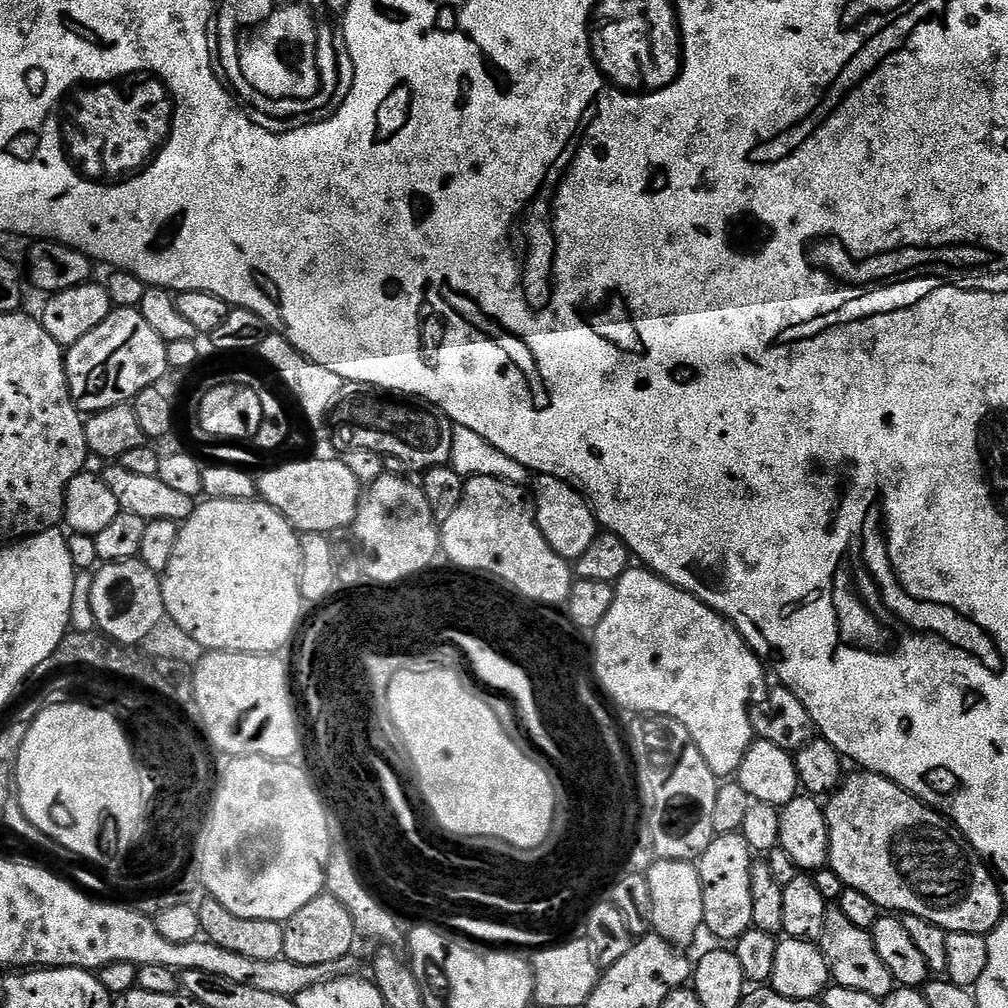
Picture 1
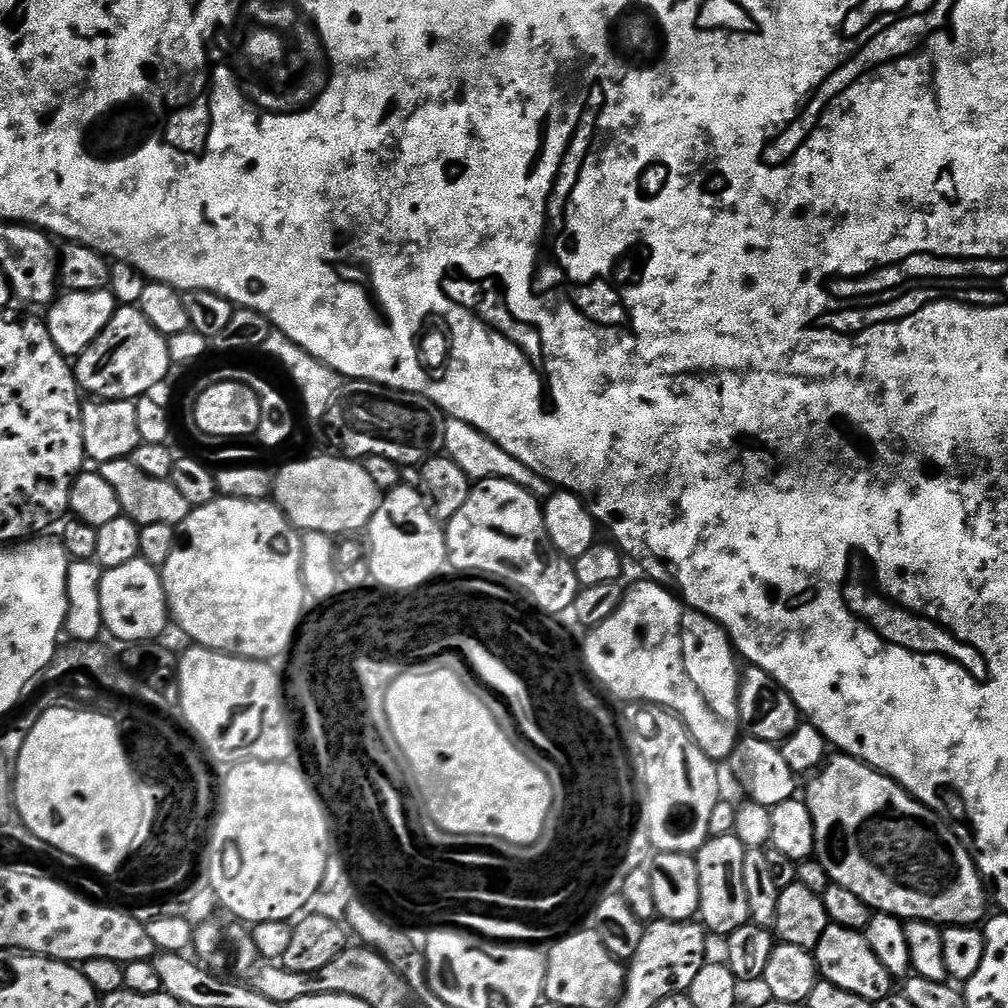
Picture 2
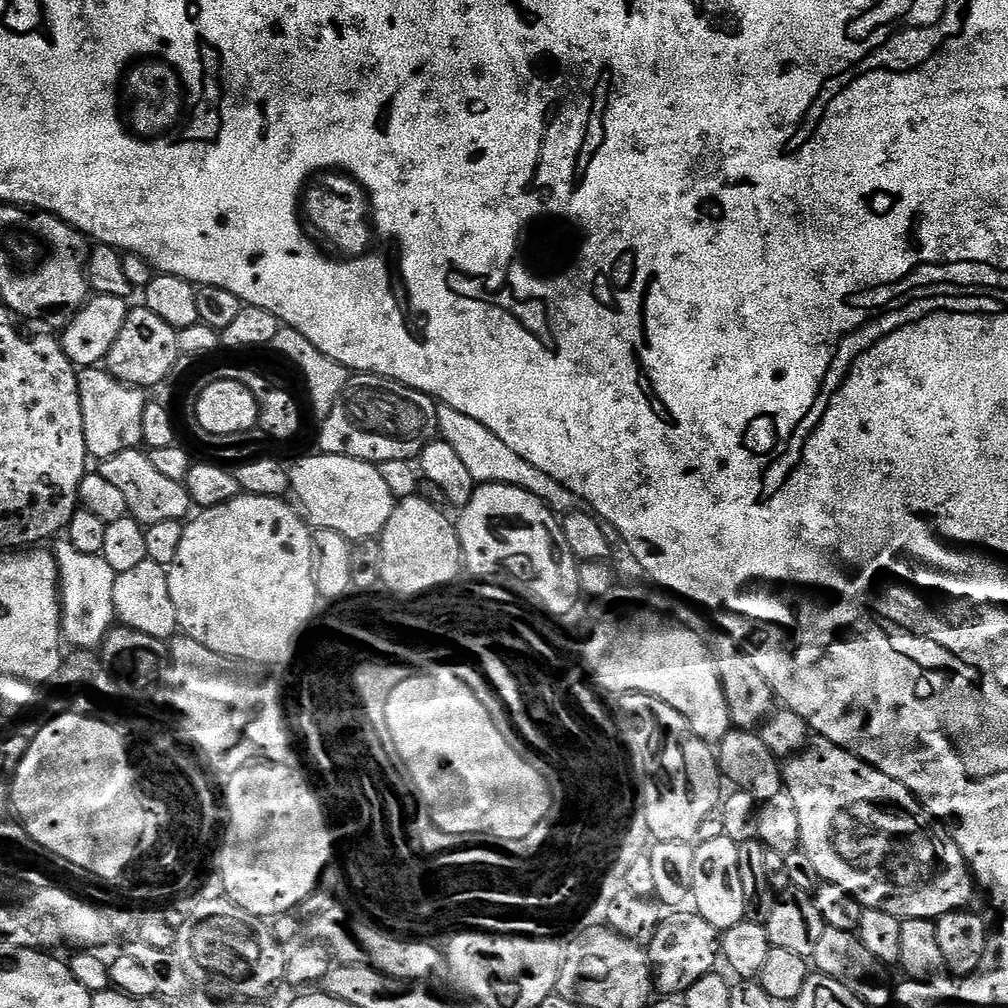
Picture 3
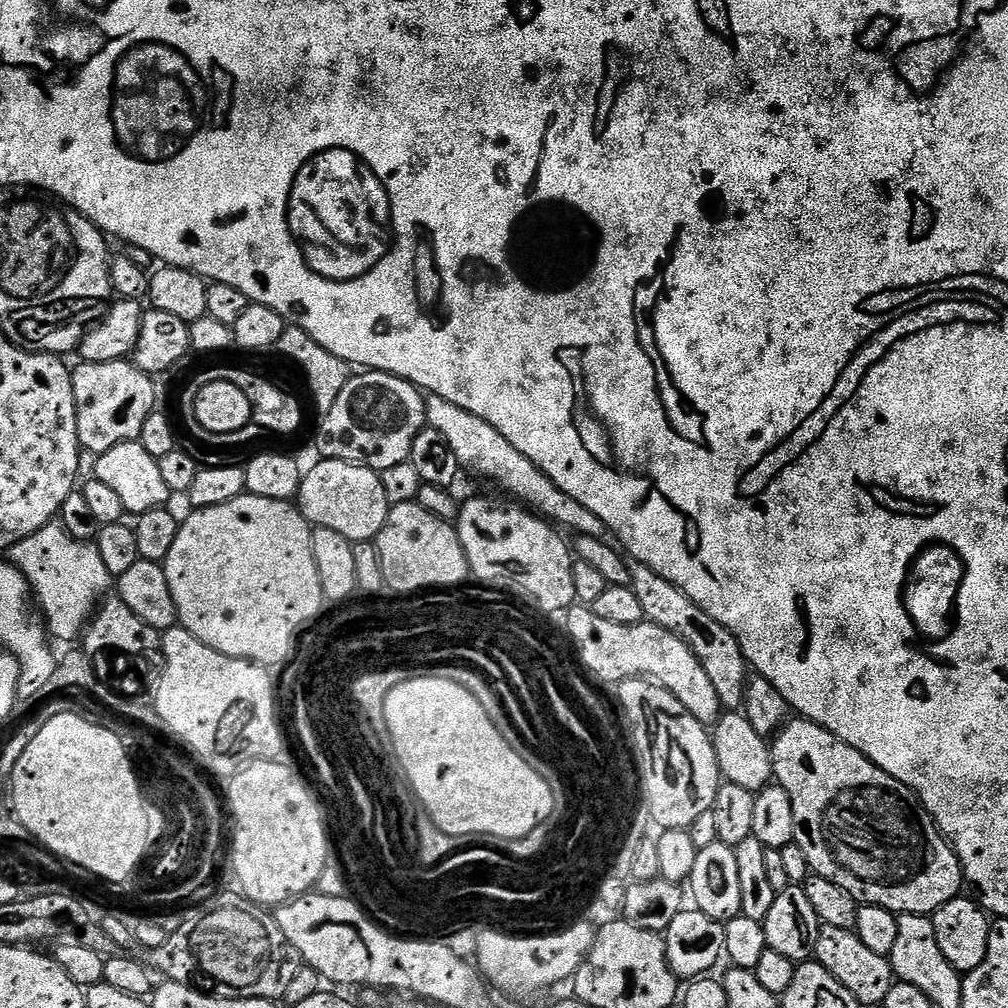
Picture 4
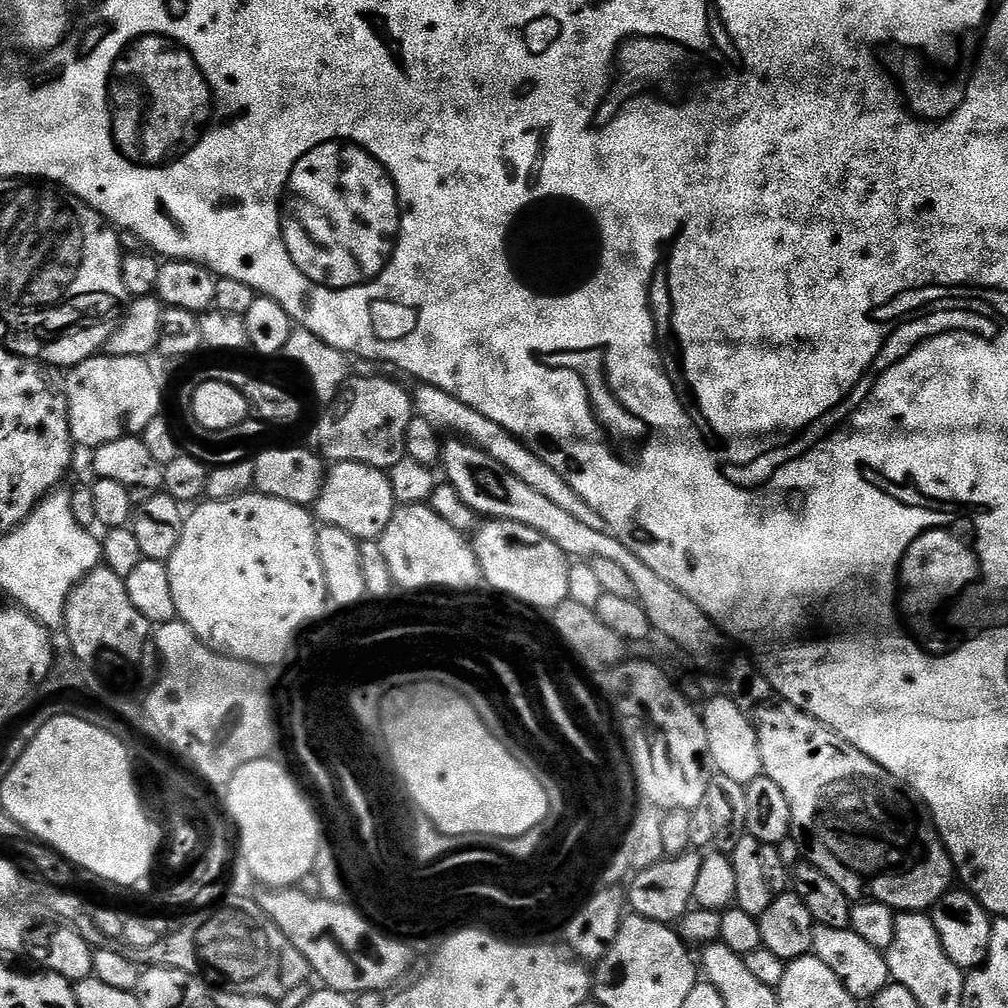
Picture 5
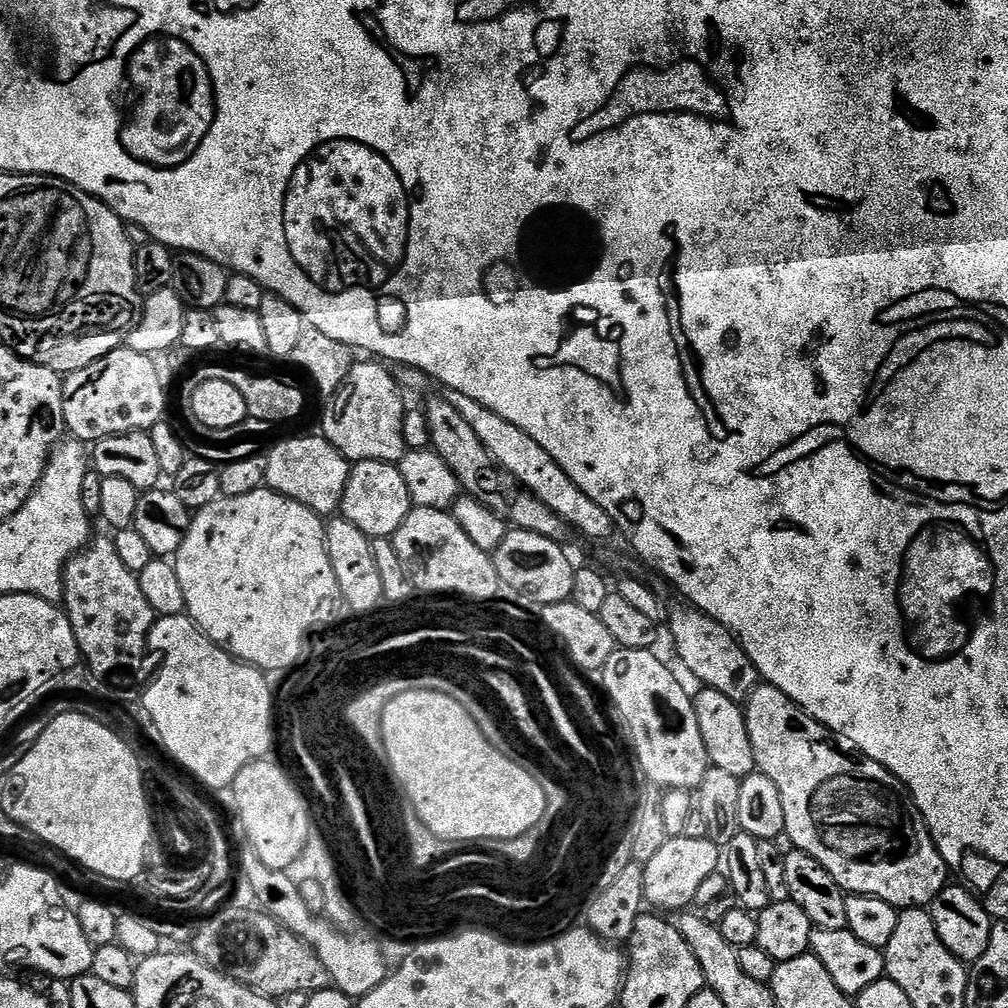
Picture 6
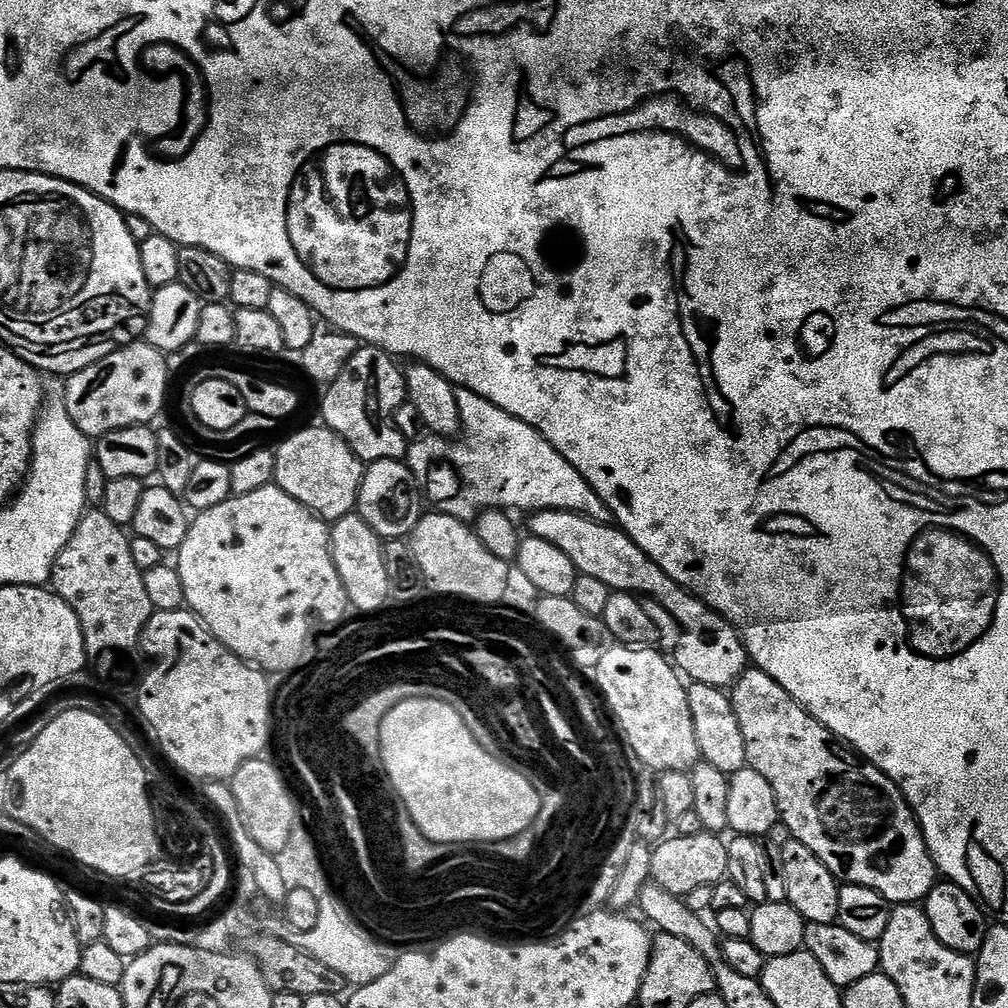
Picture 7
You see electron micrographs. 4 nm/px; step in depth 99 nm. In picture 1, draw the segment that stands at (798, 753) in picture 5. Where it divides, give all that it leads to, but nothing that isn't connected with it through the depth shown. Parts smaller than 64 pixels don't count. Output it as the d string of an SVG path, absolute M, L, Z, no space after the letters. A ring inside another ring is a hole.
M856 770L853 776L845 775L840 787L827 797L824 817L828 823L828 833L830 834L827 867L841 879L845 888L862 890L862 894L866 894L866 898L870 898L870 902L874 902L882 910L887 910L892 914L926 918L930 922L934 922L934 926L943 928L947 933L965 932L979 936L992 932L1000 925L1001 920L1005 919L1004 904L1006 904L1006 900L1000 895L1000 884L997 877L990 871L989 865L972 851L972 845L965 840L963 834L951 820L941 816L935 808L929 808L928 805L923 804L918 797L911 796L908 791L897 786L894 781L867 770Z

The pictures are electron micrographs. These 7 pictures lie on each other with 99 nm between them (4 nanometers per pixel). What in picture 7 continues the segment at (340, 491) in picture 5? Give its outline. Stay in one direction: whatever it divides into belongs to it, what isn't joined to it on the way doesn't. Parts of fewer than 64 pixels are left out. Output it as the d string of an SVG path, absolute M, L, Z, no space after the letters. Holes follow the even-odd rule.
M374 460L364 469L356 499L359 516L385 541L404 540L416 529L422 515L422 493L404 460Z

